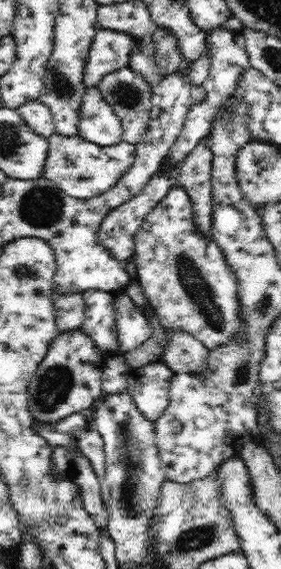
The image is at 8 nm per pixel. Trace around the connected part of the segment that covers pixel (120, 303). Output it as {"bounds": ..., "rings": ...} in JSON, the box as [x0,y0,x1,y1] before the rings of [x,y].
{"bounds":[107,289,152,356],"rings":[[[125,289],[110,292],[116,311],[116,333],[118,333],[118,350],[108,352],[107,356],[122,356],[129,350],[134,350],[146,339],[152,336],[152,328],[148,323],[148,314],[137,308]]]}

